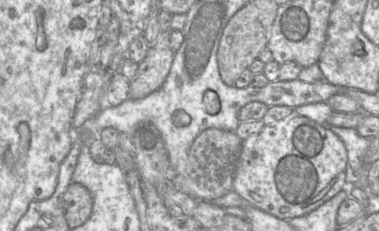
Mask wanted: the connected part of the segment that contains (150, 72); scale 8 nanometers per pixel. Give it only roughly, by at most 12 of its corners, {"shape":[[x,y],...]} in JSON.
{"shape":[[161,31],[130,82],[129,98],[158,90],[173,58],[170,31]]}

